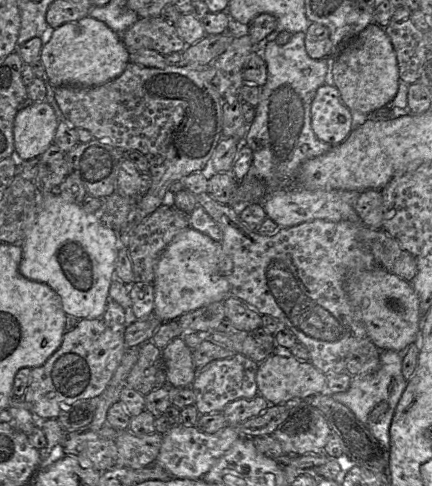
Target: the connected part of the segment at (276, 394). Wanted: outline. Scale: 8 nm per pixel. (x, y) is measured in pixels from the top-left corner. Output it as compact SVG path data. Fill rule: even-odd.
M275 352L260 362L256 373L258 392L270 404L293 404L324 393L327 376L309 361L300 361L289 352Z

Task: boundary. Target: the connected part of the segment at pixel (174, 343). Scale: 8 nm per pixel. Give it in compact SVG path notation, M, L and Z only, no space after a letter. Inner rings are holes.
M182 337L173 339L162 349L167 384L172 387L191 386L198 371L193 361L193 350Z

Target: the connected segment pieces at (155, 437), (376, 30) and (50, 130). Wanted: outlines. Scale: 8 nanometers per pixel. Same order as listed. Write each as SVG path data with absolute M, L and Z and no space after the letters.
M129 429L117 431L118 451L116 468L142 469L153 464L162 444L162 434L154 432L137 436Z
M374 22L349 40L339 53L331 58L330 82L339 90L343 103L350 111L368 116L373 111L388 106L398 92L400 77L397 55L385 28Z
M46 101L21 106L13 125L14 154L18 160L42 155L53 143L58 124L54 110Z

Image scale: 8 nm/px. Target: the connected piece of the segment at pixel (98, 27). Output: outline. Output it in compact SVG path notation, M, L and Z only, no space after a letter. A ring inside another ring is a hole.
M85 16L75 22L69 22L54 29L50 40L40 52L42 62L50 84L59 86L96 87L120 76L129 63L130 52L122 41L122 35L116 34L104 22Z

